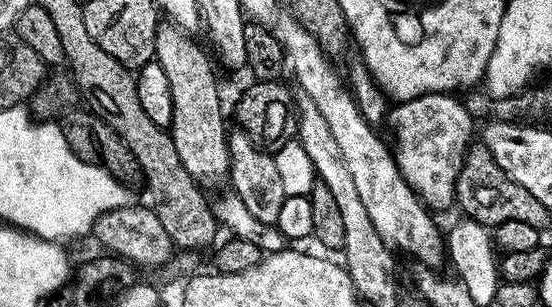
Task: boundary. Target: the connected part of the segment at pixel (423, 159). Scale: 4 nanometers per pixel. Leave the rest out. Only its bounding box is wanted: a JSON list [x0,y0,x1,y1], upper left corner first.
[388,92,472,212]

